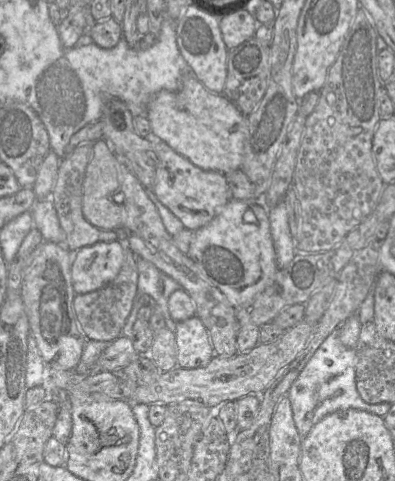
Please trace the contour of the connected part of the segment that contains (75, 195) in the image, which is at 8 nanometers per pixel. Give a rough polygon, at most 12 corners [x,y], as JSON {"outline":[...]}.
{"outline":[[94,142],[60,160],[51,199],[71,252],[117,240],[89,223],[83,182]]}

